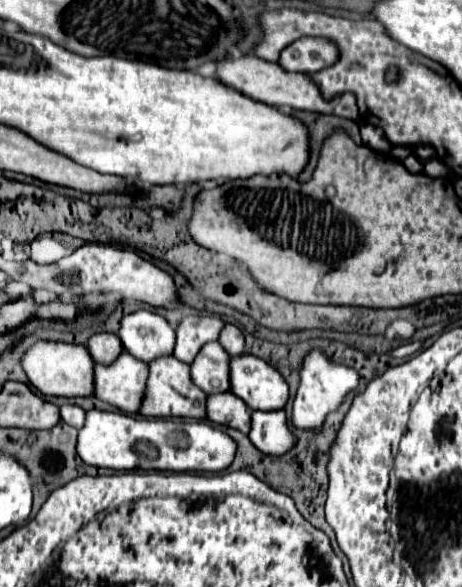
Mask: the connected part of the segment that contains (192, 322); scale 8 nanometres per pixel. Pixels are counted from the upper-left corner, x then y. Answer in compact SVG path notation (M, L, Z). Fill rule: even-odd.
M185 317L177 327L177 345L173 355L183 363L191 363L205 343L217 341L221 327L225 327L225 323L219 317Z

